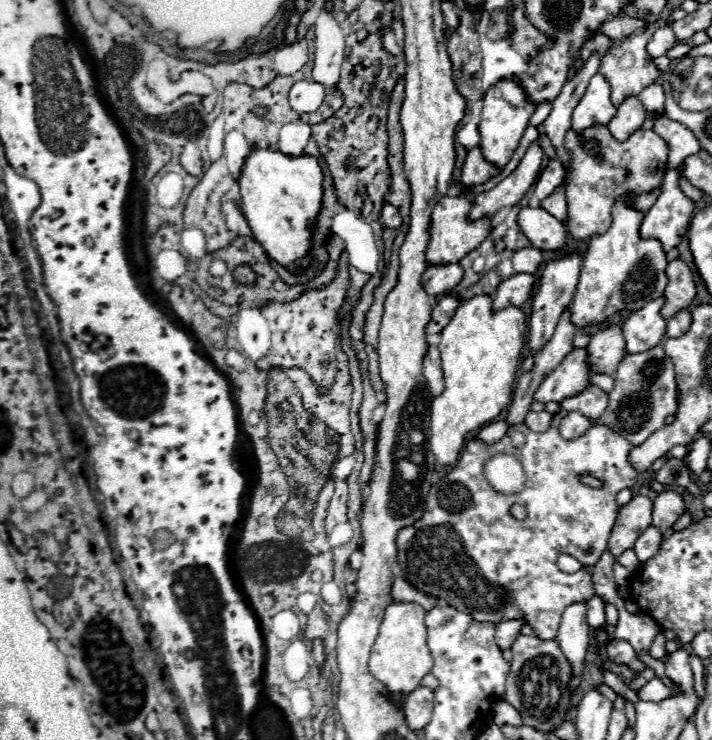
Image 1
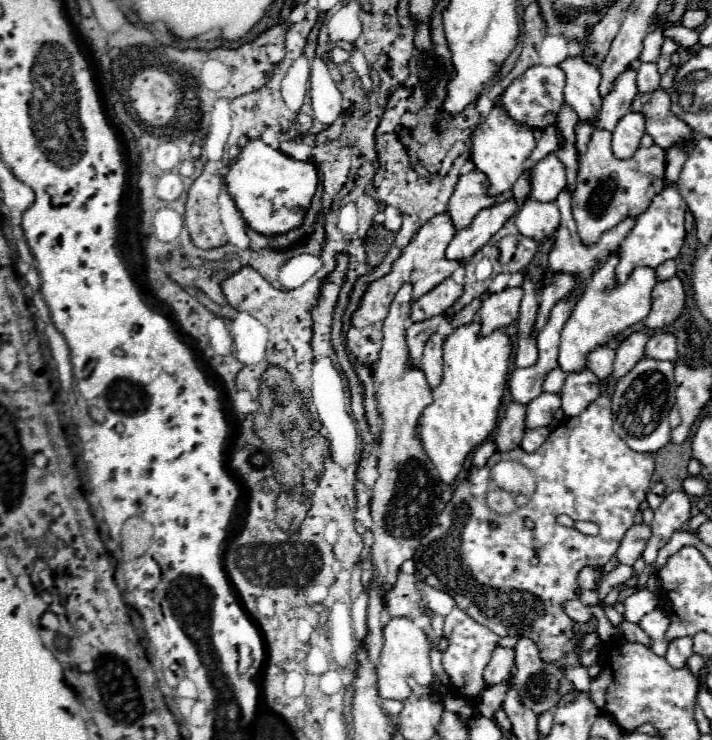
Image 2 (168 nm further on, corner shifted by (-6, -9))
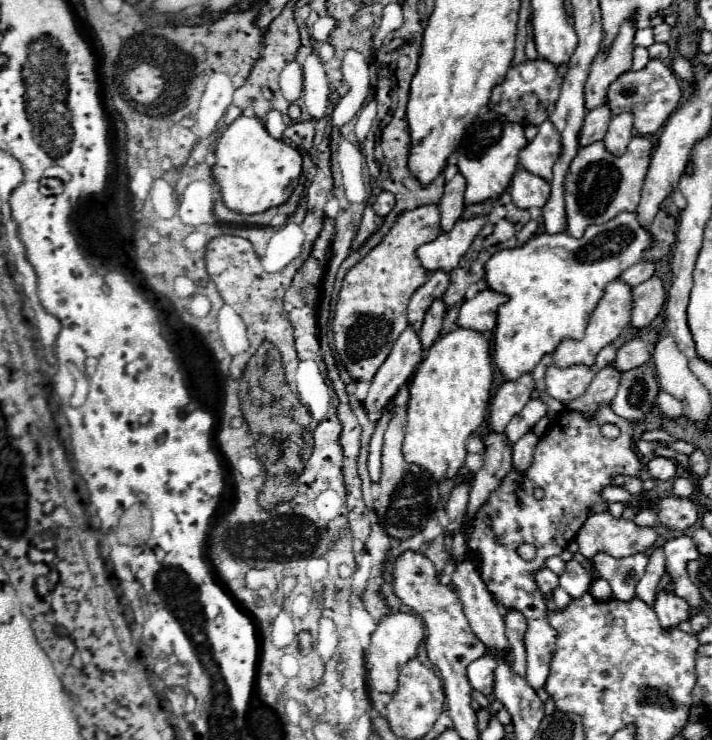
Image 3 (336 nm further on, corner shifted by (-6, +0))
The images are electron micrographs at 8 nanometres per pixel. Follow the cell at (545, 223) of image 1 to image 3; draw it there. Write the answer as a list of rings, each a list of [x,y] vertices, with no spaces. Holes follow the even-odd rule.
[[[520,167],[518,173],[512,177],[510,195],[512,195],[512,201],[522,209],[544,207],[546,195],[550,195],[550,185],[542,177]]]

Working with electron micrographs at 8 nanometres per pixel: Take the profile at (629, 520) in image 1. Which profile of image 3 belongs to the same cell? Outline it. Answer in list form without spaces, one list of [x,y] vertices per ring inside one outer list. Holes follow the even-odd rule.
[[[592,513],[574,541],[584,557],[602,549],[612,557],[628,557],[648,551],[656,537],[658,535],[652,527],[638,527],[632,521],[616,519],[610,513]]]

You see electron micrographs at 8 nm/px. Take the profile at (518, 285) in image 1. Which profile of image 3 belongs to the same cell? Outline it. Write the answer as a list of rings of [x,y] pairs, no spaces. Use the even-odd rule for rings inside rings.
[[[480,291],[472,299],[466,299],[458,313],[458,327],[474,329],[478,333],[488,333],[494,329],[494,315],[498,311],[498,295],[494,291]]]

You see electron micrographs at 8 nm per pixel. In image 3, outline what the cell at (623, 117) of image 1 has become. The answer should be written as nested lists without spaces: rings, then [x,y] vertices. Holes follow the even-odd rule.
[[[622,113],[622,115],[616,115],[610,119],[610,125],[608,125],[608,131],[604,135],[604,147],[614,155],[624,155],[626,151],[626,145],[630,143],[634,131],[632,131],[632,119],[630,115]]]

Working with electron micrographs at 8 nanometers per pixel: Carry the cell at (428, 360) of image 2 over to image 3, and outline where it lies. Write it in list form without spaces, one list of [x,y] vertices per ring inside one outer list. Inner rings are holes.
[[[434,299],[432,305],[428,307],[426,315],[424,315],[424,323],[422,323],[422,329],[420,329],[420,341],[424,345],[424,351],[428,351],[432,347],[432,343],[434,343],[434,339],[438,337],[444,313],[446,313],[444,301],[442,299]]]

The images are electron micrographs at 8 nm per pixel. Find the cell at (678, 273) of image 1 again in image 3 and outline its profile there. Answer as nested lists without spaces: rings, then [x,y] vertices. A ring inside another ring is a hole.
[[[650,277],[648,281],[642,281],[640,285],[632,287],[630,293],[632,293],[630,325],[638,329],[650,325],[660,315],[666,301],[662,281],[658,277]]]

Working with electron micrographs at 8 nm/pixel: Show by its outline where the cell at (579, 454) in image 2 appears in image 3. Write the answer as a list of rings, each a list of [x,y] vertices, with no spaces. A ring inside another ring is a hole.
[[[602,407],[602,411],[598,411],[598,419],[592,421],[588,421],[584,415],[578,415],[578,411],[564,411],[560,415],[560,425],[552,423],[546,435],[540,439],[534,451],[534,465],[526,473],[524,491],[516,489],[516,475],[510,471],[482,507],[482,511],[478,511],[472,539],[466,539],[464,531],[460,531],[450,541],[450,549],[456,561],[462,561],[466,551],[478,551],[482,555],[482,579],[486,579],[488,591],[500,599],[504,607],[514,607],[526,617],[526,681],[534,691],[546,683],[546,675],[550,671],[550,651],[554,651],[556,639],[554,629],[550,623],[546,623],[548,607],[544,595],[534,583],[534,571],[544,567],[544,559],[560,555],[566,549],[568,541],[576,537],[578,529],[590,513],[604,511],[600,491],[604,485],[612,483],[612,475],[626,473],[636,477],[640,469],[640,459],[634,453],[632,427],[628,421],[614,415],[610,407]],[[604,423],[616,425],[620,435],[614,439],[604,437],[600,431]],[[534,489],[542,489],[544,497],[536,499],[532,495]],[[486,519],[490,519],[490,523],[486,523]],[[522,543],[536,547],[536,557],[532,561],[524,561],[516,553]]]

